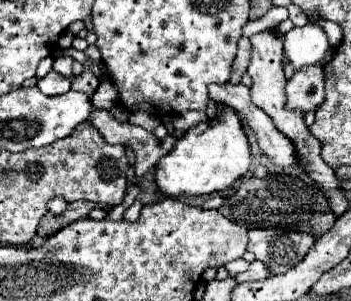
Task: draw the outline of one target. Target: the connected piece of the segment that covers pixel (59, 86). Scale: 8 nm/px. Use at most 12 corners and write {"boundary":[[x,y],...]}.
{"boundary":[[50,71],[38,81],[38,89],[56,97],[68,93],[72,77]]}

